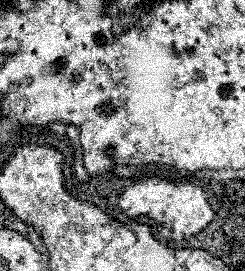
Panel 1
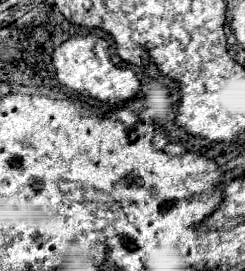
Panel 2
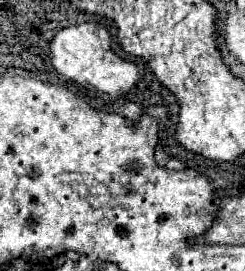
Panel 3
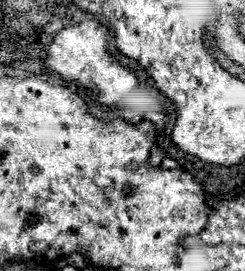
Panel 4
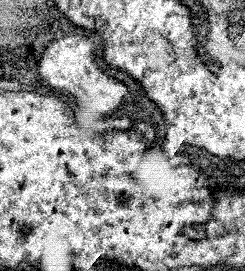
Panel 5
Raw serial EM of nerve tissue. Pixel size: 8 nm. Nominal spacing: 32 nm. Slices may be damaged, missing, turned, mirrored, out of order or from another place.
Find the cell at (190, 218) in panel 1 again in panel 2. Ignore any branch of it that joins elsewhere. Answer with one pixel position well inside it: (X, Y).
(83, 64)

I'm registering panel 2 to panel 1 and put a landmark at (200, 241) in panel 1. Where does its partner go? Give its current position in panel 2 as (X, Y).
(72, 29)

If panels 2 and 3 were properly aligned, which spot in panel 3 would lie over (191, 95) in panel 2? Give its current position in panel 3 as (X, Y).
(193, 109)

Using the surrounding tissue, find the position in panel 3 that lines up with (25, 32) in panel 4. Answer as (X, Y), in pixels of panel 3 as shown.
(25, 29)

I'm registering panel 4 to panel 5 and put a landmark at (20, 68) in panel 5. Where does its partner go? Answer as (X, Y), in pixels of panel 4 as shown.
(26, 60)

